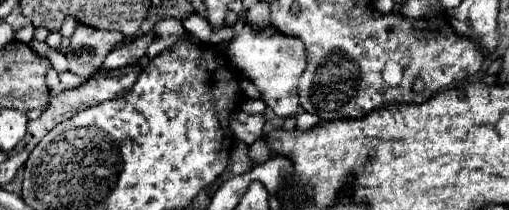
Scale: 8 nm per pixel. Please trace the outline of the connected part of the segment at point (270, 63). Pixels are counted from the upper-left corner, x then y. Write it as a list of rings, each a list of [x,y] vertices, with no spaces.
[[[249,24],[241,28],[241,32],[229,42],[227,54],[231,64],[243,72],[251,84],[261,92],[263,102],[281,118],[289,118],[295,114],[297,100],[297,80],[305,70],[305,44],[295,36],[285,36],[277,32],[273,26],[257,30]]]

